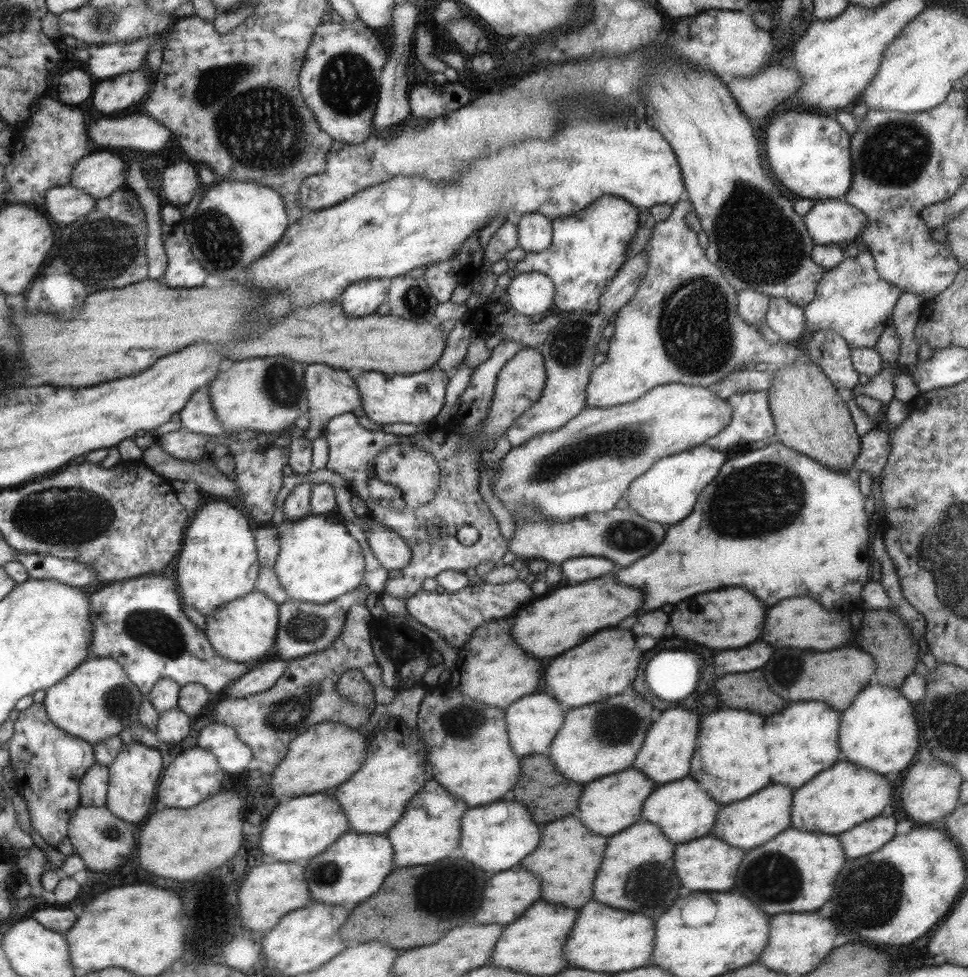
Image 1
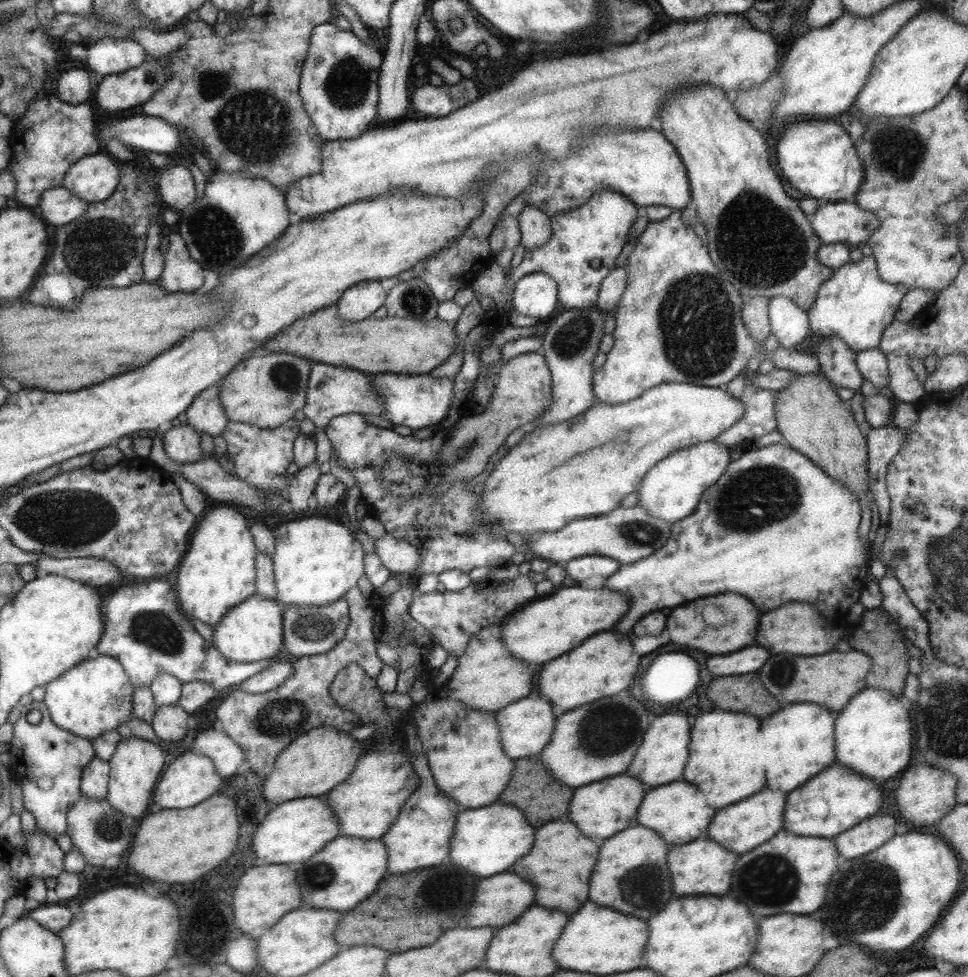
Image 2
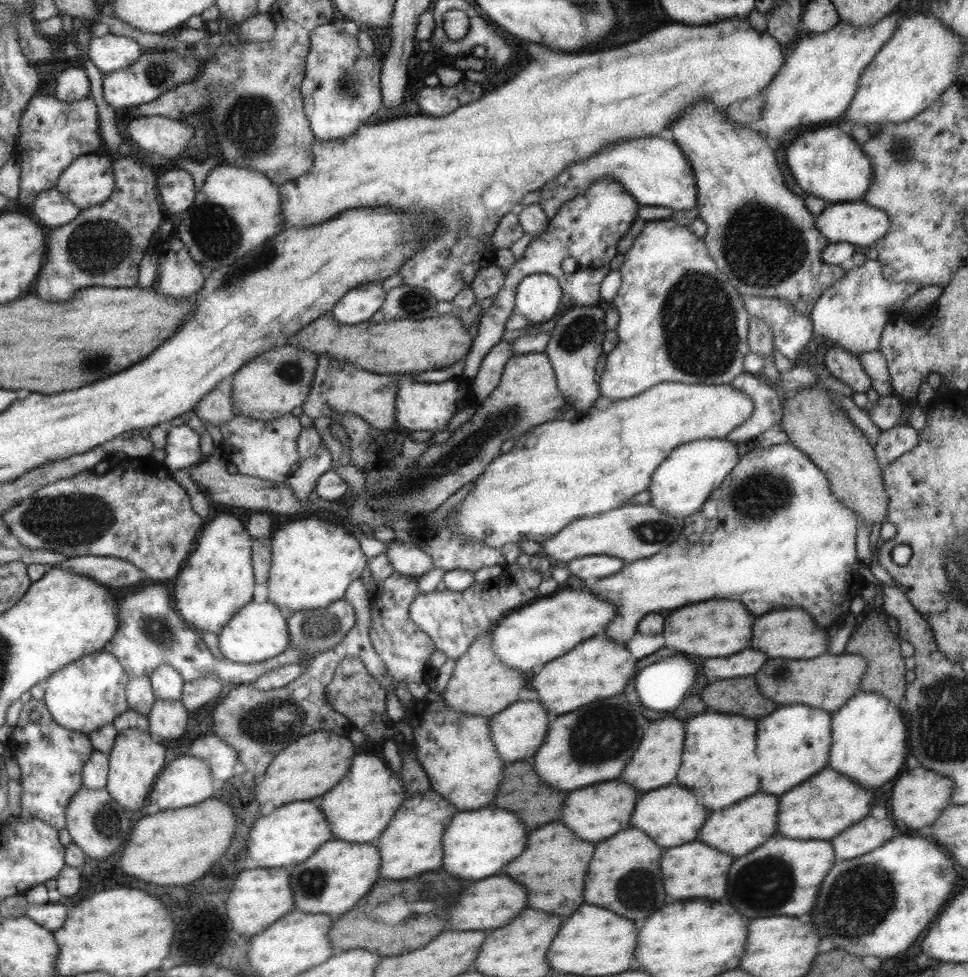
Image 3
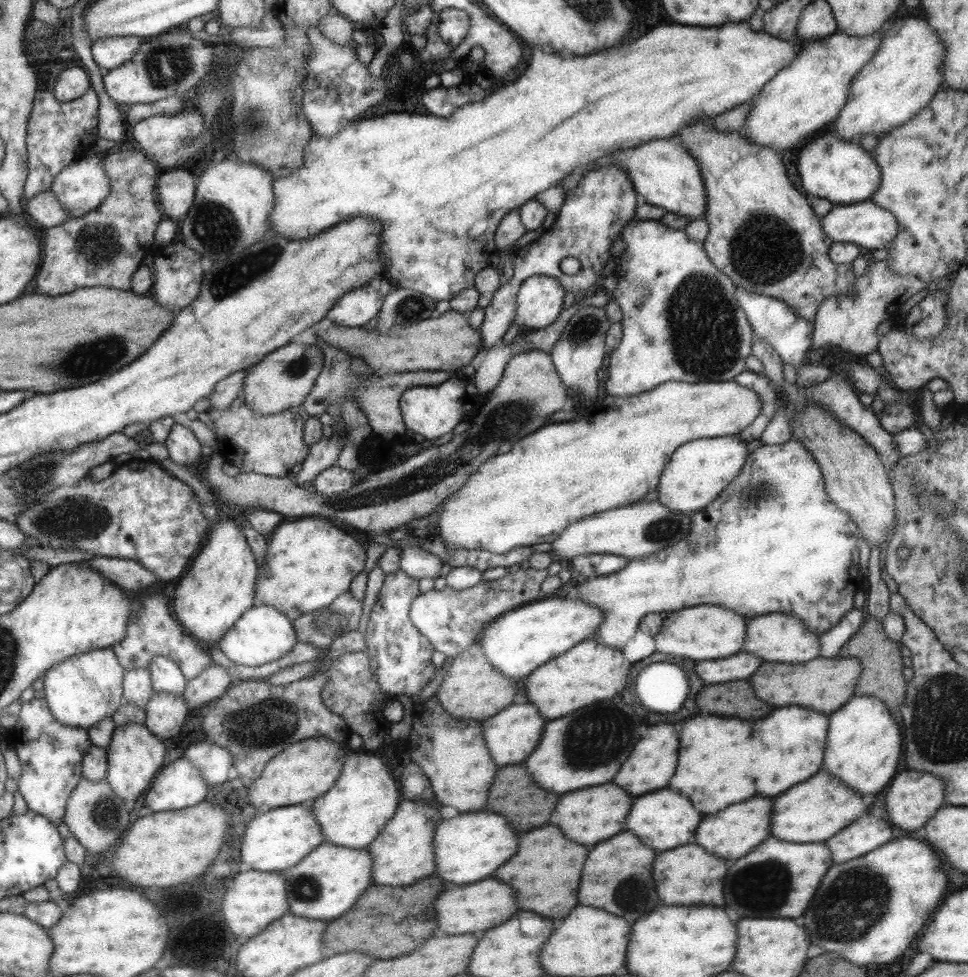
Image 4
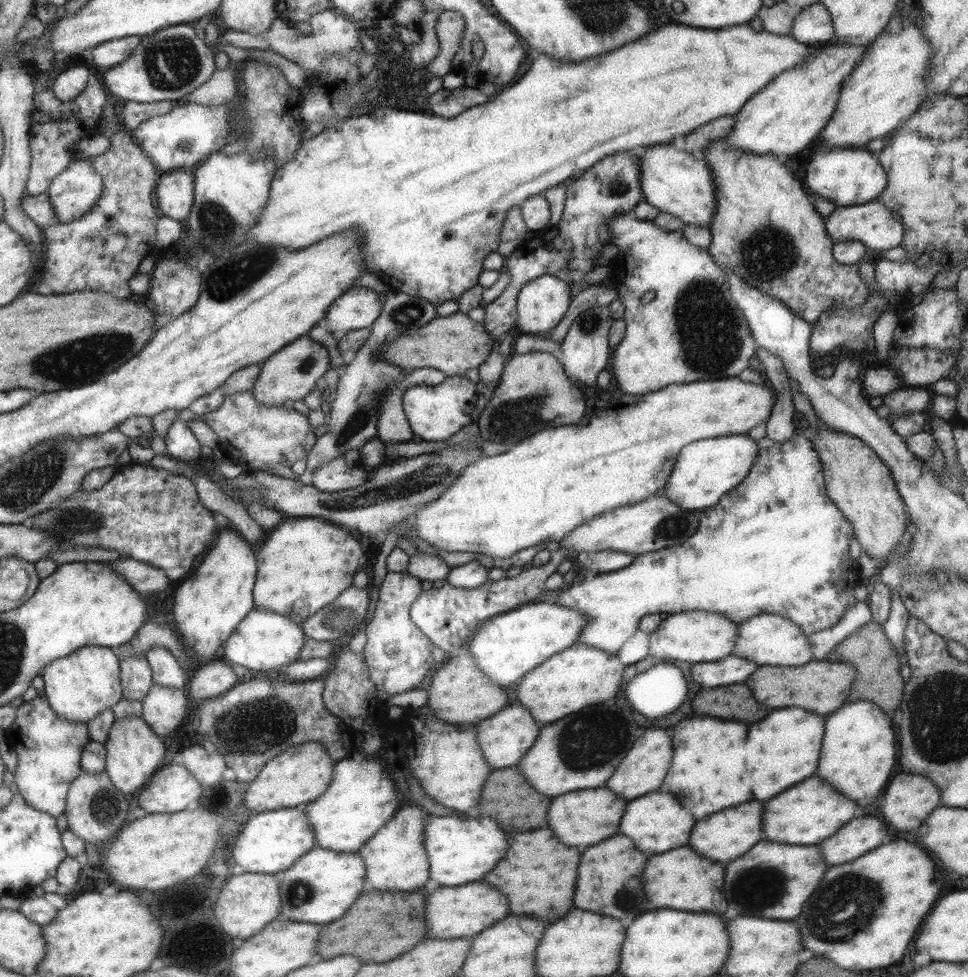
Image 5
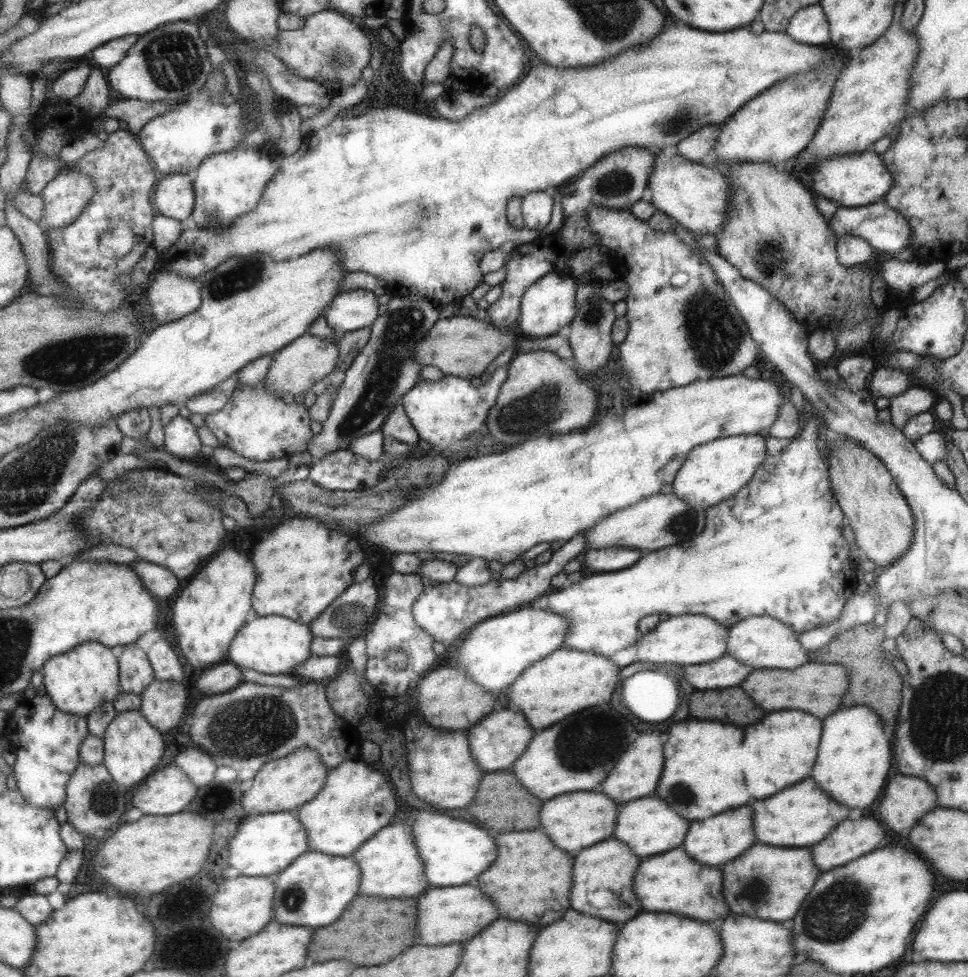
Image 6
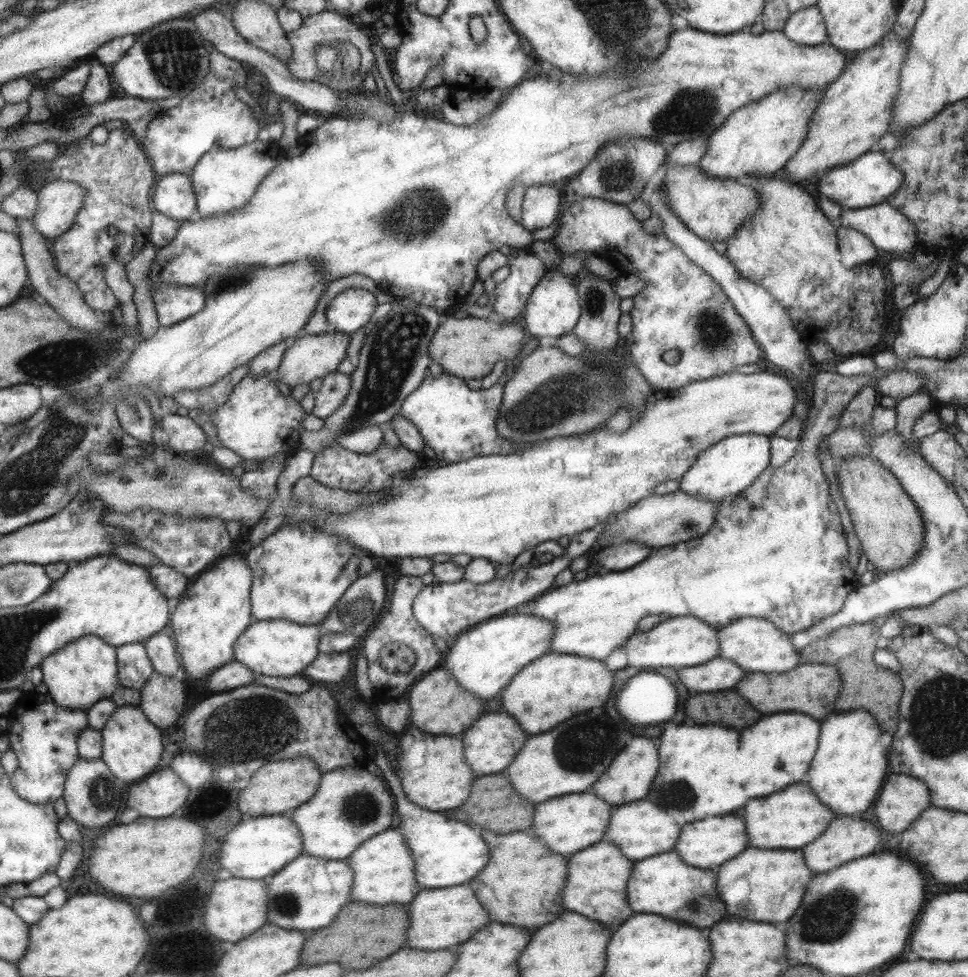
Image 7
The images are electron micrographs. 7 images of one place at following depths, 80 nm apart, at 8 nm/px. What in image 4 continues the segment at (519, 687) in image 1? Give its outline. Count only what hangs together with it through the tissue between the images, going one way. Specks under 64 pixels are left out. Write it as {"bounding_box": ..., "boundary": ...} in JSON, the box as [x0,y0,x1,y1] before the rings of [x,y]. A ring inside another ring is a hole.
{"bounding_box":[435,640,517,721],"boundary":[[[475,640],[467,647],[467,650],[454,656],[453,663],[446,669],[435,696],[438,698],[439,706],[452,717],[482,721],[513,703],[513,696],[517,692],[515,682],[516,680],[498,673],[486,661],[480,649],[480,642]]]}

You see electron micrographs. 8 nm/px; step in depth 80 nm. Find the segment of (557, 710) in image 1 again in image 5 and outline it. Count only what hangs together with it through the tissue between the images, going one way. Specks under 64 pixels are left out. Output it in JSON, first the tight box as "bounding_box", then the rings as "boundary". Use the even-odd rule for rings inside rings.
{"bounding_box":[475,704,541,769],"boundary":[[[521,704],[505,706],[489,718],[480,720],[475,725],[476,739],[483,753],[484,761],[492,769],[504,769],[518,762],[533,746],[541,725],[531,716],[528,708]]]}

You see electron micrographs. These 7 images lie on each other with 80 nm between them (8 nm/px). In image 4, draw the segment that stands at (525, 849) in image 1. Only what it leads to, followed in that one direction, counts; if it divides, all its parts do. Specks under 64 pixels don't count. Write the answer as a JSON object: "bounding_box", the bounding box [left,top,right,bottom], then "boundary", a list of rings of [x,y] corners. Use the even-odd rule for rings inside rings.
{"bounding_box":[433,810,519,884],"boundary":[[[485,810],[471,814],[447,814],[437,823],[433,835],[433,853],[435,853],[437,876],[453,884],[471,884],[483,880],[495,872],[509,856],[515,854],[519,844],[518,830],[502,814]]]}

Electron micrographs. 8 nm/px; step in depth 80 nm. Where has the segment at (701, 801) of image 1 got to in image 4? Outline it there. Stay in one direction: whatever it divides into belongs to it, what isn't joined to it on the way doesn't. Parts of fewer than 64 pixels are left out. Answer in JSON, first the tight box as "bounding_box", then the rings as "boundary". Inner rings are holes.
{"bounding_box":[627,788,701,850],"boundary":[[[663,788],[663,790],[655,790],[655,792],[648,792],[635,797],[633,806],[627,814],[627,830],[636,834],[639,840],[644,845],[650,846],[651,850],[669,850],[677,846],[695,843],[695,829],[701,820],[701,814],[695,812],[693,806],[689,806],[687,798],[683,798],[679,792],[671,790],[670,788]]]}

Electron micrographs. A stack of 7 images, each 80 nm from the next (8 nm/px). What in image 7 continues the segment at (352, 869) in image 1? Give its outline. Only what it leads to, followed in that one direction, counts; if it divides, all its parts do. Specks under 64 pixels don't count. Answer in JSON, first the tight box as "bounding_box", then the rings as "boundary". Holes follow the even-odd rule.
{"bounding_box":[267,853,353,932],"boundary":[[[301,853],[268,883],[267,923],[284,929],[314,932],[326,927],[350,900],[353,870],[344,859],[331,860]]]}

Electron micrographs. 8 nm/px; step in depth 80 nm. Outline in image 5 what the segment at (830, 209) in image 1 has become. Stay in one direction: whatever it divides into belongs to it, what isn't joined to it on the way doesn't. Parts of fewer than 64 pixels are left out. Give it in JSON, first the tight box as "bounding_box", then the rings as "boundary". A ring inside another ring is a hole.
{"bounding_box":[824,201,903,251],"boundary":[[[869,201],[863,204],[837,206],[824,220],[825,233],[835,241],[856,240],[873,250],[885,251],[899,246],[903,236],[903,225],[899,215],[885,208],[879,201]]]}

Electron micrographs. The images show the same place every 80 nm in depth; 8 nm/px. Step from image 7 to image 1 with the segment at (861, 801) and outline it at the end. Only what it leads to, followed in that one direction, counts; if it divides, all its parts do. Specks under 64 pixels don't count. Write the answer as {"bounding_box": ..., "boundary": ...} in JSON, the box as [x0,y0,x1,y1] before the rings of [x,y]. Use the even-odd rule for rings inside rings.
{"bounding_box":[839,683,921,772],"boundary":[[[870,683],[863,687],[851,702],[851,706],[843,710],[840,716],[839,748],[841,758],[853,765],[878,772],[901,772],[905,770],[917,748],[921,738],[919,716],[914,703],[909,702],[900,689],[886,687],[879,683]]]}

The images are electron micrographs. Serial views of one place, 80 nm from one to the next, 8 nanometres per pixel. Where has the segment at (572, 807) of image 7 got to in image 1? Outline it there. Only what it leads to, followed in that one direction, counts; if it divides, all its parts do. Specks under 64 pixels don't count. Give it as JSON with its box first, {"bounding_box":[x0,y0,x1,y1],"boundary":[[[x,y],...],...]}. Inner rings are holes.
{"bounding_box":[575,767,657,836],"boundary":[[[633,767],[607,774],[584,785],[575,814],[593,834],[601,836],[617,834],[643,820],[641,812],[643,800],[655,790],[655,786],[657,786],[655,782],[650,781],[645,774]]]}

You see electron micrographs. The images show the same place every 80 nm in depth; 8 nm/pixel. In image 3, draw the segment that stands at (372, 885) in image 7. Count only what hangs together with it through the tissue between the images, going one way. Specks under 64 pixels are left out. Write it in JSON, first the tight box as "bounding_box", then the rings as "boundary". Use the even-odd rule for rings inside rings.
{"bounding_box":[375,790,455,880],"boundary":[[[434,790],[406,798],[375,841],[380,854],[378,878],[393,880],[413,878],[413,876],[417,878],[418,874],[425,873],[425,870],[441,867],[442,836],[454,814],[455,806]]]}

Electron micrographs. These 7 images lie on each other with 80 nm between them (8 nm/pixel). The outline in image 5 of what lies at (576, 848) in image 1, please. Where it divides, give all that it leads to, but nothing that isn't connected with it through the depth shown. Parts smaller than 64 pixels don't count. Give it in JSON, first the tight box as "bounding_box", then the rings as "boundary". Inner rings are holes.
{"bounding_box":[485,828,579,922],"boundary":[[[549,828],[521,832],[511,836],[511,846],[499,864],[485,876],[485,882],[499,888],[509,900],[511,914],[537,916],[545,922],[557,922],[573,906],[579,852],[563,846]]]}

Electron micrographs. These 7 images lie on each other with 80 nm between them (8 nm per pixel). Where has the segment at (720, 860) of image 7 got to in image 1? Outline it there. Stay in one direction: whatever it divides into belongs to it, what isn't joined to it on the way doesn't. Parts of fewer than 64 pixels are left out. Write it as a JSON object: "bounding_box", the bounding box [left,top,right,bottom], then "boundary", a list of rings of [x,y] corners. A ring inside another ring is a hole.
{"bounding_box":[711,784,793,850],"boundary":[[[769,784],[741,802],[733,801],[733,804],[723,805],[717,813],[711,834],[717,836],[720,841],[726,842],[725,844],[745,850],[765,845],[776,834],[790,826],[791,794],[793,792],[783,784],[781,786]]]}

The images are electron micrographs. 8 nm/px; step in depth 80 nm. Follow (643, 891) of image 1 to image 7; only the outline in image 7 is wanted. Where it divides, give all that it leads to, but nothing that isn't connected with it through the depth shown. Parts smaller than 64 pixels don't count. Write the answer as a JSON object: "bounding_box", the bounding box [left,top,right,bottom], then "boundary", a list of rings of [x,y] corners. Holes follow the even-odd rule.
{"bounding_box":[563,842,633,928],"boundary":[[[597,842],[595,846],[583,848],[581,852],[569,858],[567,884],[563,890],[563,906],[571,912],[583,914],[584,917],[617,928],[623,920],[627,920],[633,914],[625,892],[633,865],[630,858],[625,858],[623,853],[609,842]]]}

